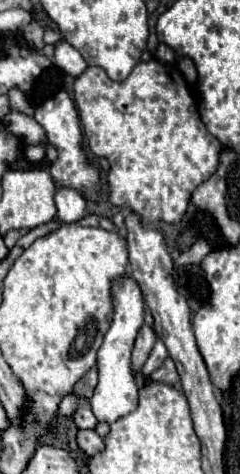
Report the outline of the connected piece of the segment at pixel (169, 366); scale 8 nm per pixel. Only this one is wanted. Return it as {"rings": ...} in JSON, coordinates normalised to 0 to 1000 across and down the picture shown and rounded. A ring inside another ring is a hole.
{"rings":[[[696,755],[629,793],[621,802],[663,802],[663,806],[696,806],[696,810],[738,810],[746,806],[746,789],[729,781],[729,764],[713,755]]]}

